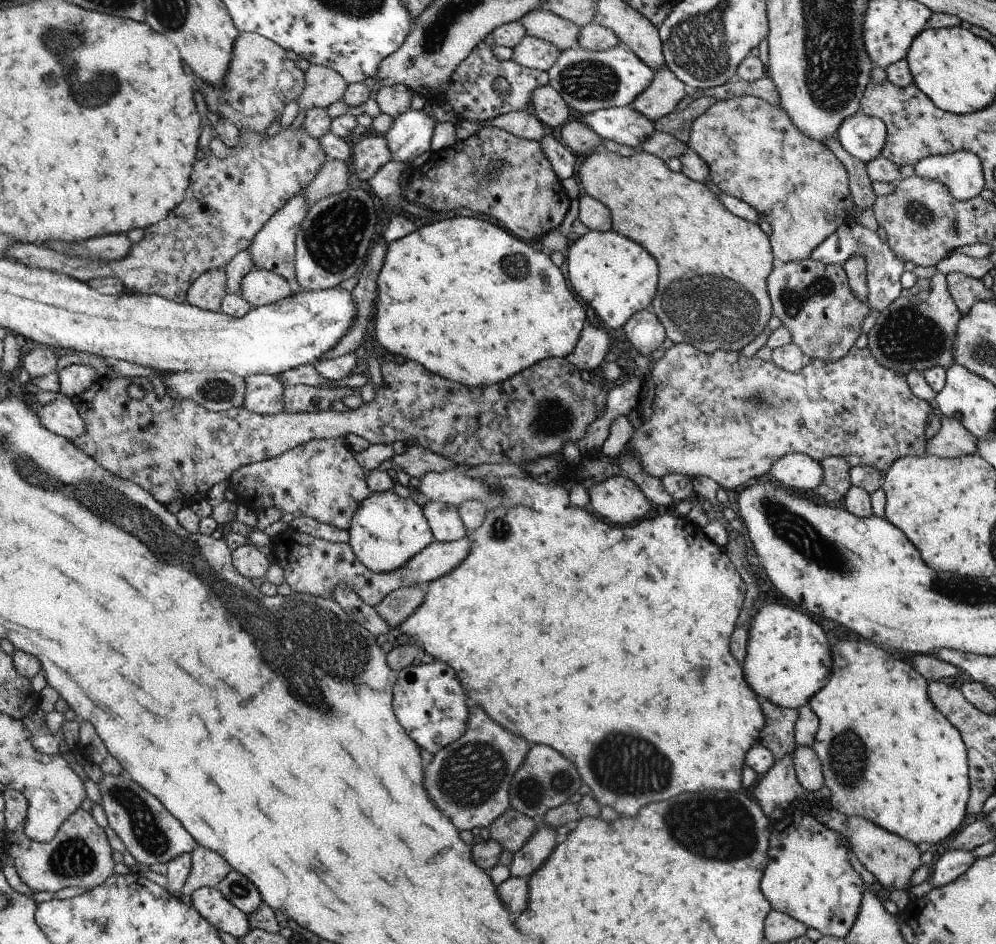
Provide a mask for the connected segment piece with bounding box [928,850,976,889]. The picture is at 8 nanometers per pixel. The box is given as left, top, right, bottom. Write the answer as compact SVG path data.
M973 851L945 852L937 862L932 865L929 881L934 888L954 882L975 861Z

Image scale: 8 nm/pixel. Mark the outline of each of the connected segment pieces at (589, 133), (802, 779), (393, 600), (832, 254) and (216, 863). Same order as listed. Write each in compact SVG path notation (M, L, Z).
M576 117L568 120L561 131L563 143L574 154L593 153L602 147L602 138L595 130Z
M797 745L792 756L798 782L804 789L816 792L825 786L822 765L813 747Z
M408 587L392 591L375 606L376 612L390 628L398 629L423 601L423 587Z
M849 219L848 222L840 225L836 232L826 237L811 253L808 259L814 262L824 264L842 265L852 255L864 256L867 264L867 300L866 303L872 311L877 314L885 311L886 308L900 297L902 290L900 277L904 272L904 261L897 257L888 243L882 242L878 237L878 233L856 224L855 220Z
M196 846L190 853L191 871L180 890L179 899L189 908L193 908L191 901L193 892L202 887L216 887L233 868L228 866L228 862L222 856L218 856L210 849Z

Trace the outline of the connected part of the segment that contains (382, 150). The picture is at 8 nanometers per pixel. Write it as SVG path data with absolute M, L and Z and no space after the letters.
M364 134L356 140L349 164L360 180L368 182L381 166L392 160L391 152L384 135Z

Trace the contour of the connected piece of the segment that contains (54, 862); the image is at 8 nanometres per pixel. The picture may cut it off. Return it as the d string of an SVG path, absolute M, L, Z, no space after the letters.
M6 789L1 795L5 800L3 812L6 822L6 852L12 858L12 864L22 882L34 893L44 891L56 894L68 887L83 888L87 891L100 887L109 876L112 876L112 848L106 840L104 830L94 821L90 812L79 808L61 824L52 840L39 843L31 839L24 829L28 820L28 798L12 789Z

